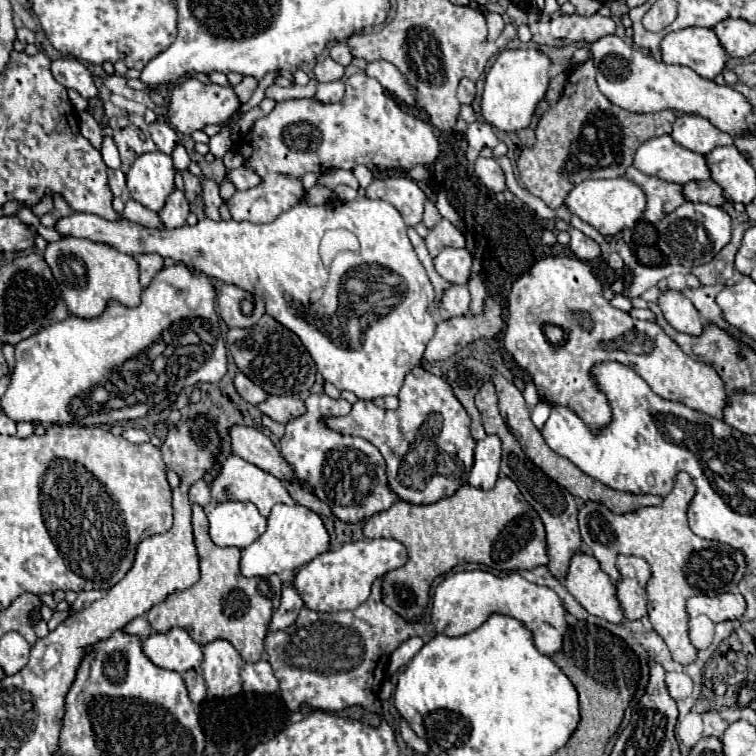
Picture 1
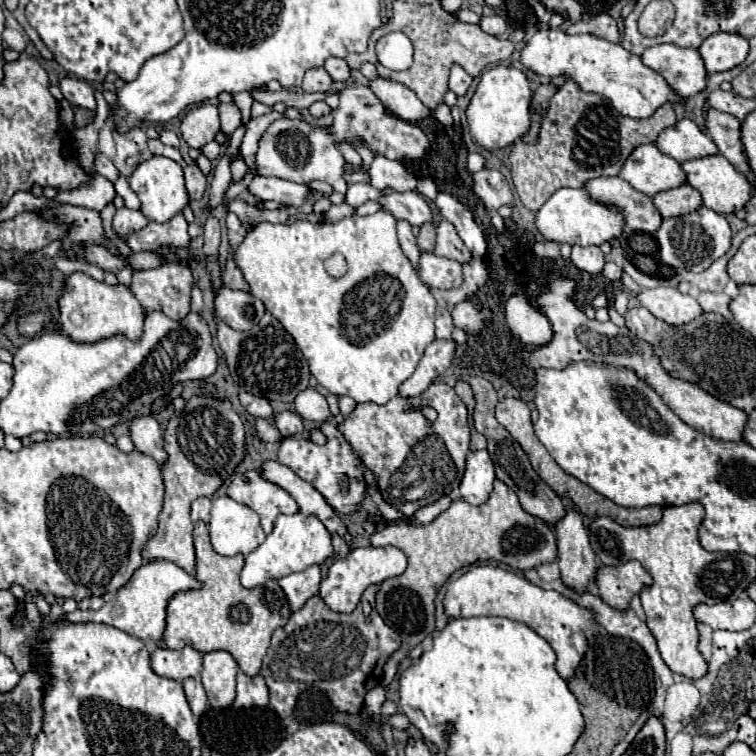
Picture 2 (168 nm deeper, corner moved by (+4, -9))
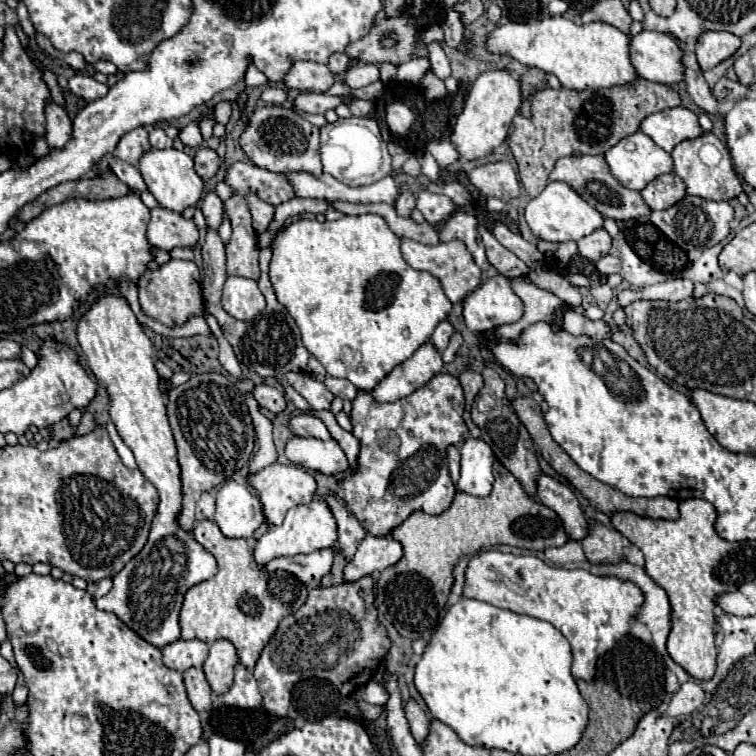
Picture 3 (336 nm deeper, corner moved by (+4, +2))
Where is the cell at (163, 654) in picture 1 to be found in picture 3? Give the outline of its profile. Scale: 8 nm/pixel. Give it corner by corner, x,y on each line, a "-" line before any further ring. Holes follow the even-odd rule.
175,640
161,648
163,664
171,670
185,672
187,668
199,668
209,652
209,646
201,640

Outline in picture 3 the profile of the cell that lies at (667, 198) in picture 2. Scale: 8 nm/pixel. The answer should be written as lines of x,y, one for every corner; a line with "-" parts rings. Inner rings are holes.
663,174
649,182
641,196
651,210
667,210
685,198
685,182
677,174

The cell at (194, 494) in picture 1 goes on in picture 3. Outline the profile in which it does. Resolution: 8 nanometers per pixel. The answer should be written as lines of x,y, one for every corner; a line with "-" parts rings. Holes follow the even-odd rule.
203,492
201,498
199,498
199,502
197,502
195,518
197,518
197,520
201,520
201,518
213,520
213,512
215,512
215,498
213,498
213,494

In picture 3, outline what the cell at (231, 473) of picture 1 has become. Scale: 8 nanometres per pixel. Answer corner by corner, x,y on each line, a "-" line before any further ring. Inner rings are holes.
271,464
255,474
247,474
247,484
255,488
255,492
259,494
259,500
263,504
263,510
265,510
265,518
269,524
273,526
279,526
285,518
285,512
297,504
307,504
313,500
315,496
315,480
311,474
307,474
303,468
295,466
295,464

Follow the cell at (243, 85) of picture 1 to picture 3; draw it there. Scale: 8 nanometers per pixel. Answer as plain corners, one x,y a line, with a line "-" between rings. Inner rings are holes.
221,100
219,104
215,104
215,122
227,124
229,116
231,116
231,102
229,100

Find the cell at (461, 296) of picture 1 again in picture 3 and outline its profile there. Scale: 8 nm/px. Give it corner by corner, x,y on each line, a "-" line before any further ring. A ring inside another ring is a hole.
501,274
485,280
463,300
463,318
471,332
487,332
519,320
523,304

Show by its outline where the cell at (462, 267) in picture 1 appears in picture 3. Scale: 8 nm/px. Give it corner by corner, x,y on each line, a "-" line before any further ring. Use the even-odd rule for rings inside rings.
401,238
401,252
405,262
415,268
415,270
425,270
431,276
435,276
441,282
443,292
447,294
447,298
451,302
461,302
471,290
475,290
481,284
481,270
477,268
477,264
473,262
473,258
469,256
467,248
461,242
441,242
437,246
427,246
415,240
405,240

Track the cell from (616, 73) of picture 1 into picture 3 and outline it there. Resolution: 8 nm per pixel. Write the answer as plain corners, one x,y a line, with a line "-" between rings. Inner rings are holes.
549,16
533,22
533,26
529,22
511,22
505,26
497,26
487,42
491,52
509,54
525,66
555,74
561,84
573,90
629,86
637,82
639,74
631,64
629,44
629,36
605,22
591,22
579,26
563,16

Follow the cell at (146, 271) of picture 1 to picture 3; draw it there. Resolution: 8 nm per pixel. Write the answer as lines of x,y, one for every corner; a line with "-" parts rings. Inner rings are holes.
169,260
157,270
147,270
137,282
141,310
149,318
159,320
165,326
185,324
189,316
203,314
203,298
201,298
199,280
201,280
201,274
195,262
185,262
185,260

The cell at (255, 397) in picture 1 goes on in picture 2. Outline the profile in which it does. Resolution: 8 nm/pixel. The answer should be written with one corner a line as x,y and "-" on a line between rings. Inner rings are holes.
243,391
243,393
239,393
239,401
245,407
245,411
251,413
253,417
263,417
263,419
273,417
273,409
271,409
269,401
263,399
263,397
255,397
255,395

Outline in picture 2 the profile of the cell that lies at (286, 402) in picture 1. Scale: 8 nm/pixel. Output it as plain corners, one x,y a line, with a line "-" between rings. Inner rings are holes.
283,411
283,413
275,415
273,421
283,437
293,437
293,435
303,433
303,419
293,411

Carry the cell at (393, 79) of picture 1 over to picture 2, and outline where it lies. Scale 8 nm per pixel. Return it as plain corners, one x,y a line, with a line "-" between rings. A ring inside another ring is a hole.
377,77
377,79
371,79
371,91
379,97
379,101
397,117
405,119
405,121
419,121
419,119
425,119
431,115
431,111
417,99
417,95
407,89
405,85
399,85
395,81
389,81
389,79
383,79
383,77

